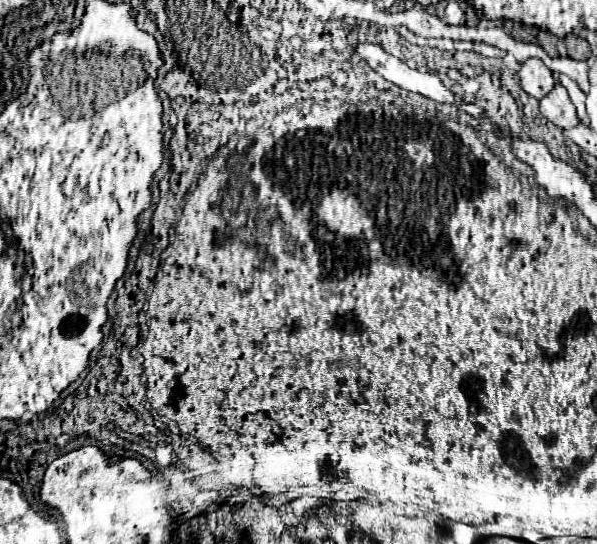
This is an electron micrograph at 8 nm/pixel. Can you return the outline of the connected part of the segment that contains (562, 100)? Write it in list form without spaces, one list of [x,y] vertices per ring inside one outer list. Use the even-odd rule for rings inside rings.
[[[556,83],[556,87],[540,99],[540,113],[552,121],[556,127],[562,129],[570,129],[574,125],[578,125],[578,117],[576,117],[576,109],[566,93],[566,89]]]

